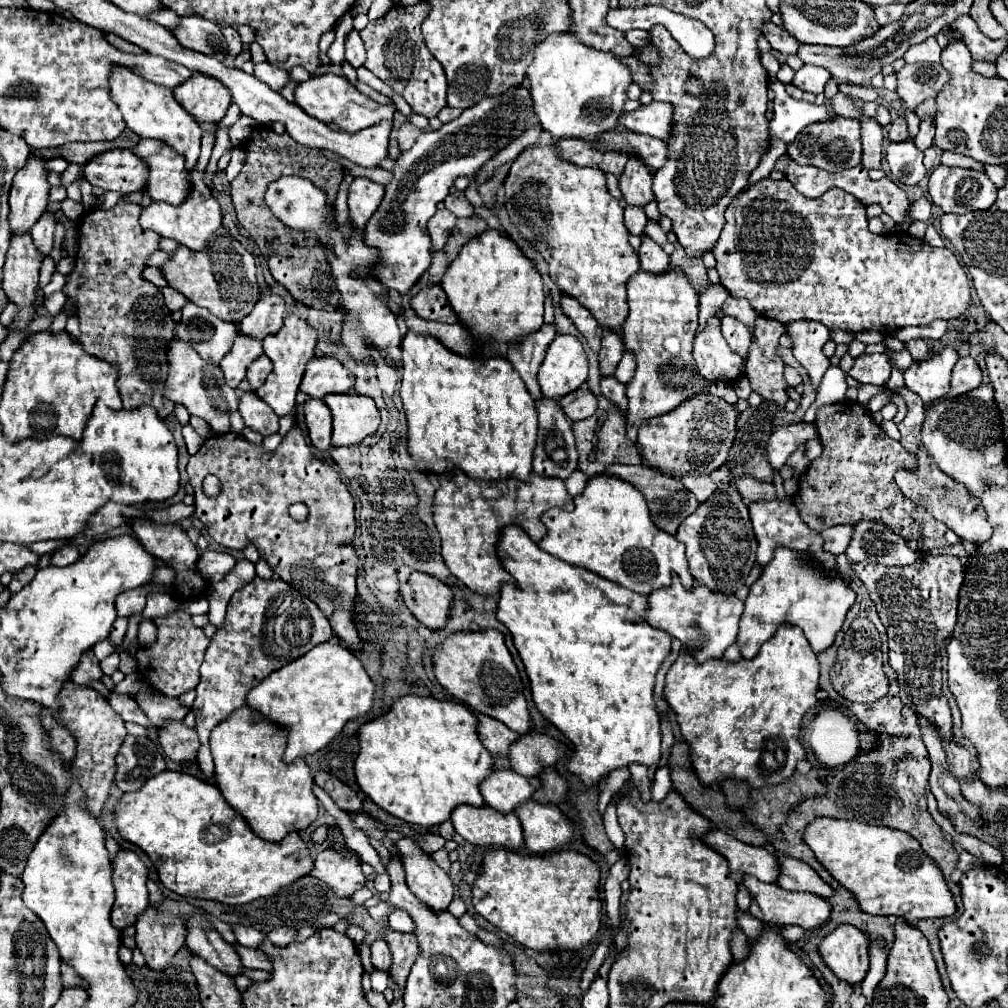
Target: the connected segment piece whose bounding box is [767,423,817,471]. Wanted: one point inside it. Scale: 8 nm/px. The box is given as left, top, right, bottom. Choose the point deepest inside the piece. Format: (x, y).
(784, 441)

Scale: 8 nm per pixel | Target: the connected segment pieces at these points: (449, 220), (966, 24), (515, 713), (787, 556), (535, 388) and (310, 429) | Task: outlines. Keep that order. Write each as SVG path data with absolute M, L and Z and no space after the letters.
M437 211L431 221L427 223L427 233L431 235L431 243L433 243L433 251L441 251L449 239L451 227L455 225L457 217L451 211Z
M969 15L959 17L953 23L953 29L959 29L963 33L963 43L971 51L973 61L995 61L1003 51L1007 51L1007 39L993 41L985 37Z
M491 627L479 631L457 631L437 645L431 659L439 685L455 699L473 707L477 713L505 723L519 735L529 731L529 711L527 699L523 695L523 683L519 679L513 657L505 647L501 631Z
M779 547L761 577L749 589L735 643L739 645L743 659L753 659L761 645L775 635L779 625L797 625L807 637L811 649L819 655L835 643L835 637L841 631L845 615L853 603L855 593L841 579L841 575L827 575L813 563L809 567L805 557L799 559L799 553Z
M543 325L537 333L527 337L523 343L511 345L507 351L507 359L513 363L515 371L521 375L521 379L527 385L527 391L533 395L535 401L543 399L539 391L539 383L537 383L537 371L553 337L555 337L555 327Z
M309 399L303 405L305 425L311 445L319 451L331 449L331 411L321 399Z

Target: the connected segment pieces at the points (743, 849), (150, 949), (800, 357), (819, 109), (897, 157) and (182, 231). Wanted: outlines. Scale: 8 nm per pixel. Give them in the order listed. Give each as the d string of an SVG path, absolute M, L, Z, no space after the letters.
M711 829L707 835L703 835L703 841L713 851L717 851L727 859L731 873L737 875L749 873L763 883L775 883L779 875L779 865L777 865L777 857L767 849L741 843L719 829Z
M165 899L165 903L159 907L159 911L153 911L153 907L149 907L143 915L139 915L135 929L137 929L137 947L139 951L145 955L147 967L155 973L165 971L171 965L171 959L175 957L175 953L185 945L185 925L183 925L183 915L187 913L203 913L201 909L195 909L187 903L179 903L173 899Z
M819 321L789 323L785 333L793 339L793 355L807 369L813 387L819 387L823 373L831 365L823 355L823 345L829 341L829 329Z
M769 79L769 89L775 93L775 107L773 107L773 121L769 123L769 137L779 137L785 143L791 143L799 131L811 123L831 121L835 115L825 105L815 105L807 101L797 101L787 95L785 85L777 79Z
M913 141L889 143L885 159L891 177L903 185L917 185L927 173L923 165L923 153L913 145Z
M205 131L203 133L203 141L201 141L199 161L197 161L195 169L189 173L191 191L189 191L185 203L173 207L173 205L163 203L163 201L151 201L147 207L143 207L143 211L139 215L139 225L143 229L155 231L161 237L175 239L179 245L185 245L185 247L189 247L193 251L201 251L207 245L209 237L221 227L221 209L219 209L219 203L215 201L215 197L211 195L211 191L203 183L203 171L207 167L209 157L211 157L213 145L215 145L215 131Z

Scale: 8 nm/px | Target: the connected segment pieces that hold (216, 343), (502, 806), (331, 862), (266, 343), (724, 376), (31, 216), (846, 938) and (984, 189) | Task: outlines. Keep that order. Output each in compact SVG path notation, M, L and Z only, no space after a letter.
M187 303L183 309L183 319L177 325L177 337L195 347L195 351L205 361L219 363L229 351L237 335L237 325L233 321L223 321L203 307Z
M497 769L481 781L479 791L485 799L485 805L501 811L511 813L519 803L531 799L535 791L527 777L511 771L511 769Z
M325 849L317 855L315 867L309 875L321 879L339 899L349 899L357 889L367 883L361 865L353 857L343 859L343 855L333 849Z
M289 315L281 327L281 331L277 335L269 335L263 339L263 349L265 355L271 359L273 363L273 371L267 377L267 381L255 391L259 399L263 399L279 417L293 413L295 409L295 397L299 391L299 383L303 379L305 373L305 365L307 361L313 357L313 349L317 343L317 333L315 329L311 329L311 325L295 315Z
M711 317L695 337L693 359L707 381L735 383L745 375L745 361L735 355L721 335L721 319Z
M31 155L27 159L27 165L15 175L11 195L9 195L9 223L11 223L11 235L23 235L23 231L31 231L35 225L35 219L43 215L47 203L49 203L49 183L47 183L47 171L45 171L47 159L41 159L37 155Z
M839 925L819 943L823 963L843 981L857 985L869 971L869 937L853 925Z
M939 165L929 179L929 197L945 213L965 215L989 209L997 199L997 187L985 173Z

